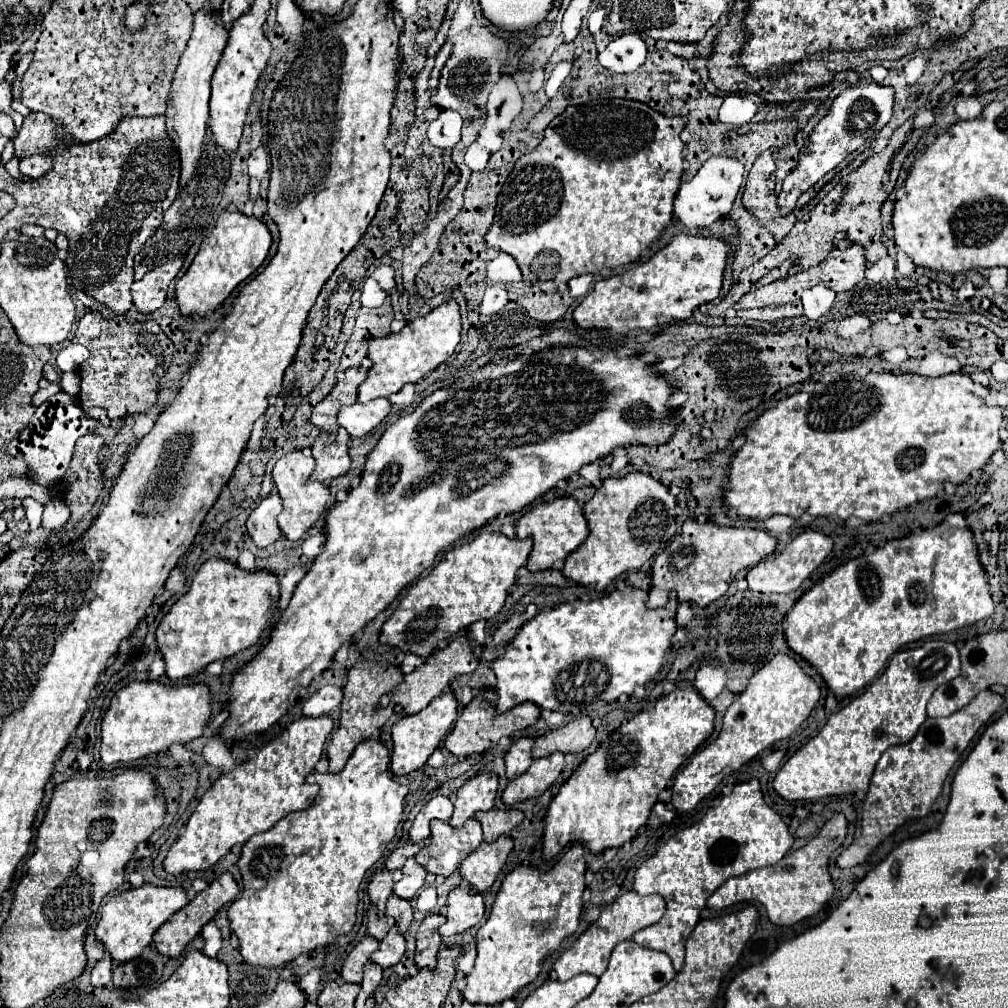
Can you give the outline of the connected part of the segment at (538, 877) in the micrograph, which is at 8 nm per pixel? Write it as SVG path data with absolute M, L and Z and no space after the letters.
M573 845L547 871L541 871L537 867L515 867L511 873L505 875L489 919L477 931L477 959L473 971L467 975L467 985L463 989L465 1001L499 1005L501 1001L511 999L519 989L529 985L539 975L541 961L547 957L547 953L557 951L563 939L571 937L579 927L583 911L581 895L585 891L585 869L585 849L583 845Z

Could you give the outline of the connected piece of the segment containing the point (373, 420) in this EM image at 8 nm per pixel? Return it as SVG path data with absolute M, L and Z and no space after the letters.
M375 399L365 405L355 403L355 405L349 405L347 409L341 409L337 421L343 429L347 429L351 437L363 437L389 415L389 409L391 409L391 403L387 399Z

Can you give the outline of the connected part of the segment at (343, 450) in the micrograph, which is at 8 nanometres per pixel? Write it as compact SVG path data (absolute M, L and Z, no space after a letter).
M321 431L321 435L311 445L313 459L315 459L315 471L313 479L327 483L335 477L341 477L347 473L351 459L347 453L347 443L337 443L329 439L329 433Z

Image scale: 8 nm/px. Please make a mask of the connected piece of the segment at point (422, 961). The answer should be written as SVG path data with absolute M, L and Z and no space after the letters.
M437 931L431 933L419 933L417 935L417 953L415 953L415 965L435 969L435 955L441 945L441 935Z

